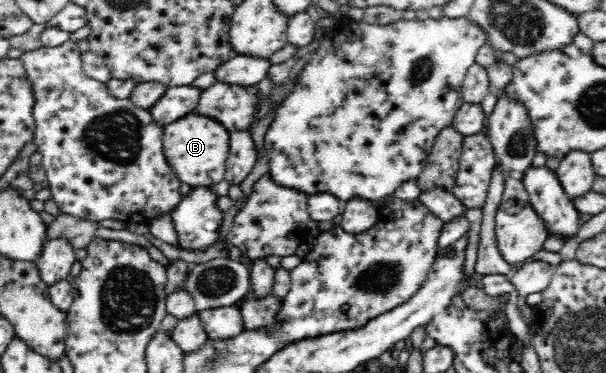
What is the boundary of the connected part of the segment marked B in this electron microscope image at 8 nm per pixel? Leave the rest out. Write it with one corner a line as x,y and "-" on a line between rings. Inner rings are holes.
194,112
174,123
164,125
162,150
176,177
192,188
211,188
226,180
226,163
230,149
229,132
223,124

